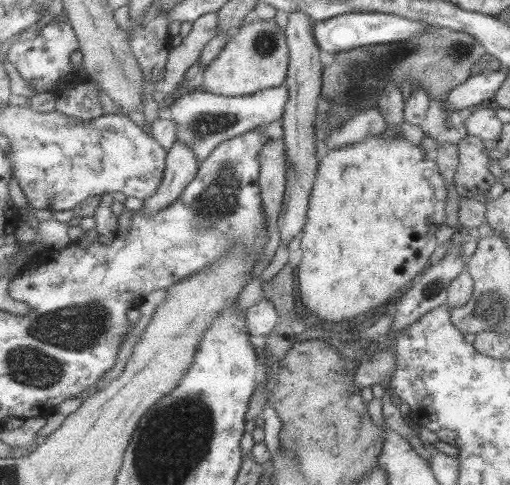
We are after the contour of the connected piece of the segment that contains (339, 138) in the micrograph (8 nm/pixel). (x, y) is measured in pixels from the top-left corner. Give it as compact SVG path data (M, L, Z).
M371 106L358 110L351 120L333 129L322 143L323 153L329 153L336 148L351 146L363 142L370 136L379 136L388 126L385 115L379 106Z

